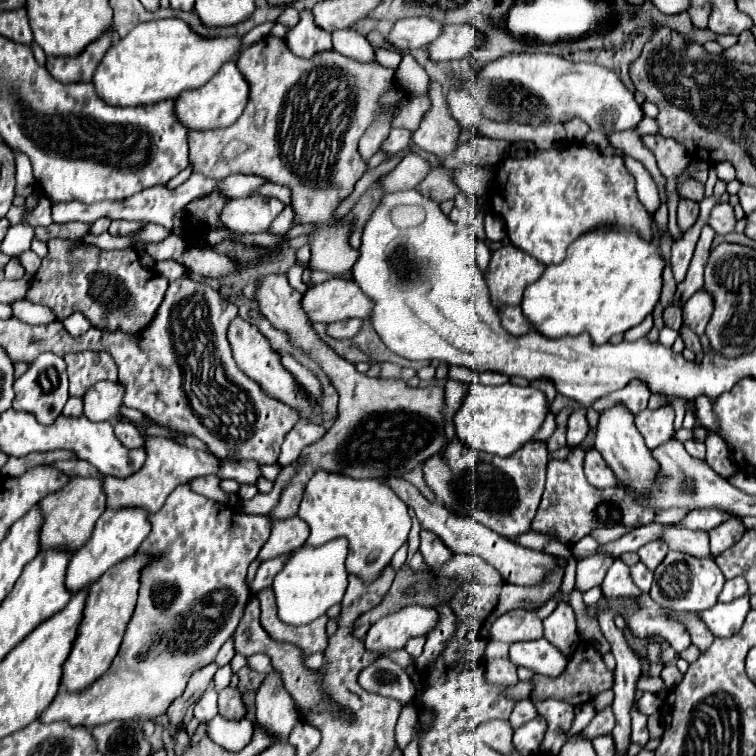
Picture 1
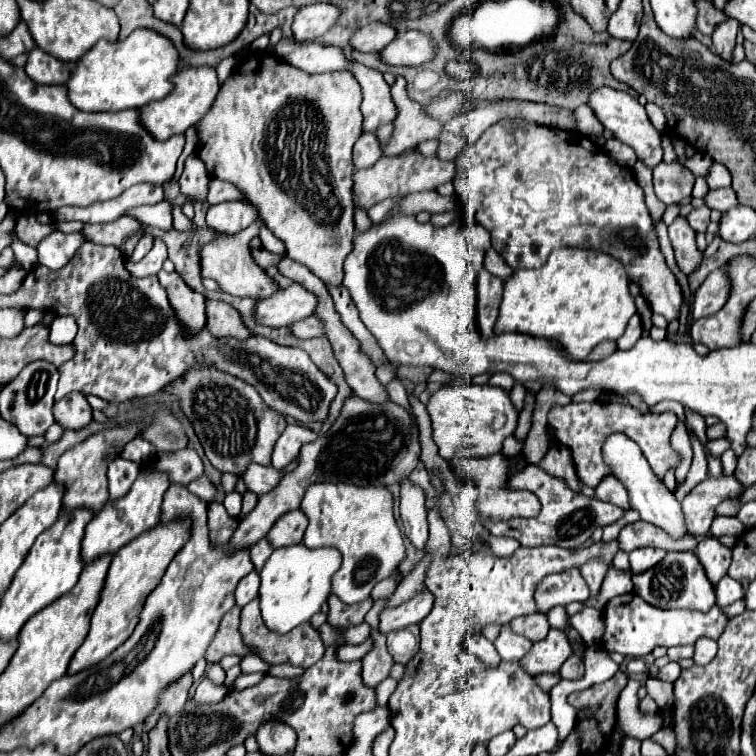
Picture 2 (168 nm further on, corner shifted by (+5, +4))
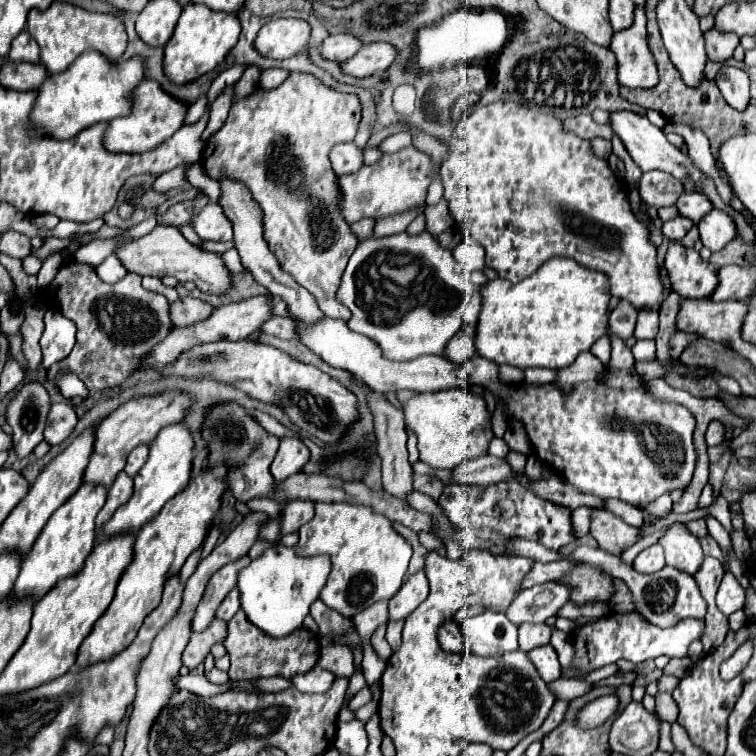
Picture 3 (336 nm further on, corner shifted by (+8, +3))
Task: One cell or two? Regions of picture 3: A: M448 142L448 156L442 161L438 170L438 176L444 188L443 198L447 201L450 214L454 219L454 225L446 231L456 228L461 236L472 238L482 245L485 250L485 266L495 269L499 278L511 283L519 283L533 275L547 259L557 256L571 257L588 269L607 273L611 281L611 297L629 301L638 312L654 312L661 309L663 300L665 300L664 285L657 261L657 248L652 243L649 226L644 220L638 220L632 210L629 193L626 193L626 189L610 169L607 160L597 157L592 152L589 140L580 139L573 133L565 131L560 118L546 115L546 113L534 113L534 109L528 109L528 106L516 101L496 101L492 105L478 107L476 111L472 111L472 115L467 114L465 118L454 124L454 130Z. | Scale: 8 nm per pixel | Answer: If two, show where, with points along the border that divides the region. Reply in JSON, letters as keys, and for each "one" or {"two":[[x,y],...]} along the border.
{"A":"one"}

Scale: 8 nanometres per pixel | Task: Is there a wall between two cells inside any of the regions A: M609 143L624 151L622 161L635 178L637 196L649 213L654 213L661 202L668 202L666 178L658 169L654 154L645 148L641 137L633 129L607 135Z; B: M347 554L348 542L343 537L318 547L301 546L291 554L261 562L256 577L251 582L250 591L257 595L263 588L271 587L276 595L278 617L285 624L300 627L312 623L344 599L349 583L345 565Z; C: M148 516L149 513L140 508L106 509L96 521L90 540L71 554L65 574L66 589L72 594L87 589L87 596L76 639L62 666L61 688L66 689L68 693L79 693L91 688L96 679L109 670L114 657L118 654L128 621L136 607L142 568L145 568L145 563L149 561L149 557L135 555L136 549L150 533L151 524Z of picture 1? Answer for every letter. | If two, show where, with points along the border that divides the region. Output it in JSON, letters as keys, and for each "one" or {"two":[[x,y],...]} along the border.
{"A":{"two":[[624,153],[631,155],[643,166],[655,183],[657,194],[661,201]]},"B":{"two":[[291,554],[273,577],[271,587]]},"C":{"two":[[134,555],[130,555],[110,567],[87,589]]}}

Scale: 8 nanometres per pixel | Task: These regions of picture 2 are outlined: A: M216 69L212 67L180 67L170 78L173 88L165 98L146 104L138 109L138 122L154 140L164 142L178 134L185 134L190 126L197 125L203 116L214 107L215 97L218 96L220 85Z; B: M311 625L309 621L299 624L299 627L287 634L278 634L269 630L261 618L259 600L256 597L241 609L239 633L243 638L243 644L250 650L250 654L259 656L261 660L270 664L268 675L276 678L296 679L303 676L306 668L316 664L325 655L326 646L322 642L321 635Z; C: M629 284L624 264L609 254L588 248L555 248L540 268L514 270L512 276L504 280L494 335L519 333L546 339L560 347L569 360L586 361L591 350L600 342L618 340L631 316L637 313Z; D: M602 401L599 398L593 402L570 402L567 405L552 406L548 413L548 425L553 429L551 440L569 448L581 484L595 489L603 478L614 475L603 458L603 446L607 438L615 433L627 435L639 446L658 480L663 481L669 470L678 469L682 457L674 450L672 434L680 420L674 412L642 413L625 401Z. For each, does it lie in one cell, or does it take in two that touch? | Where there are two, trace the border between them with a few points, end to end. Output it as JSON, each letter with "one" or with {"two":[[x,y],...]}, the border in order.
{"A":"one","B":{"two":[[270,665],[290,663],[305,668]]},"C":"one","D":"one"}

